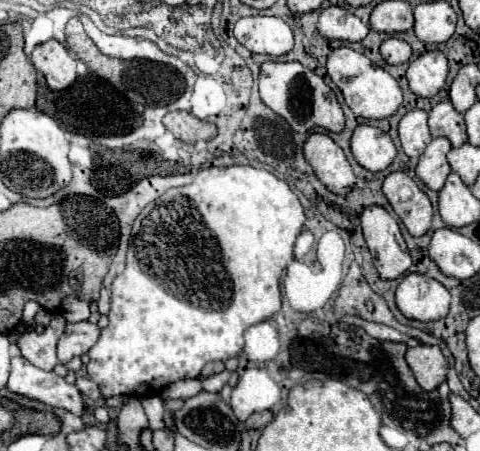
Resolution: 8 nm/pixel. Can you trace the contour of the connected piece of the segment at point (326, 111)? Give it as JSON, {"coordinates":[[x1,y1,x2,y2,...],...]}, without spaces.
{"coordinates":[[264,62,260,68,260,98,262,102,280,114,292,130,308,132,312,128,326,128,330,132,342,132,344,112,330,86,300,62]]}

